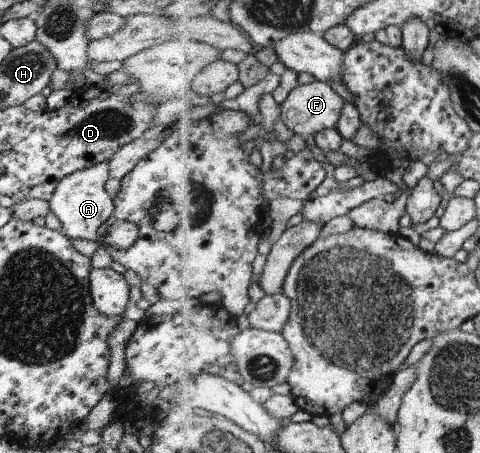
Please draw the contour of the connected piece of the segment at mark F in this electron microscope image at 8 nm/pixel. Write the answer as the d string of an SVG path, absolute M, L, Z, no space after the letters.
M326 82L299 85L286 98L283 122L300 136L315 136L323 129L337 127L345 103Z

